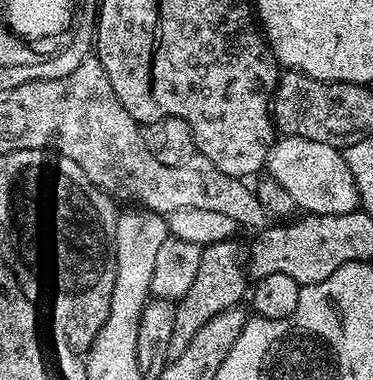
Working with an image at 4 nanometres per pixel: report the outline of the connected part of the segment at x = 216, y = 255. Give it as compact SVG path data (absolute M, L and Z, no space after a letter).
M231 239L209 244L204 248L204 258L198 270L198 278L194 280L194 286L190 286L188 295L179 301L176 309L174 338L168 347L168 355L172 360L182 358L186 346L190 346L190 342L202 330L202 326L206 326L212 318L222 314L227 308L237 307L243 296L245 299L250 283L248 284L245 261L244 264L240 261L240 248L236 243L235 239Z

